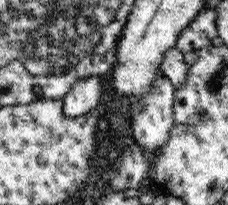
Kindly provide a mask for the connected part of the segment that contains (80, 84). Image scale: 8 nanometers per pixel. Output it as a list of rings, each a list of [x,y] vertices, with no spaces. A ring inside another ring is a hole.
[[[100,75],[86,76],[84,79],[76,80],[70,91],[62,97],[64,115],[73,118],[95,108],[99,101],[102,101],[102,95],[106,95],[104,89],[106,89],[106,81]]]

